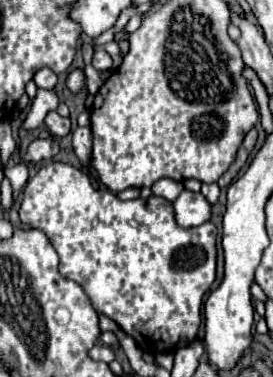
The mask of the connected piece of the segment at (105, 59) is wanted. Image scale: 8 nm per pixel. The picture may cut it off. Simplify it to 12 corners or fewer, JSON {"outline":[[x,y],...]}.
{"outline":[[104,49],[92,57],[94,69],[110,69],[112,57]]}

